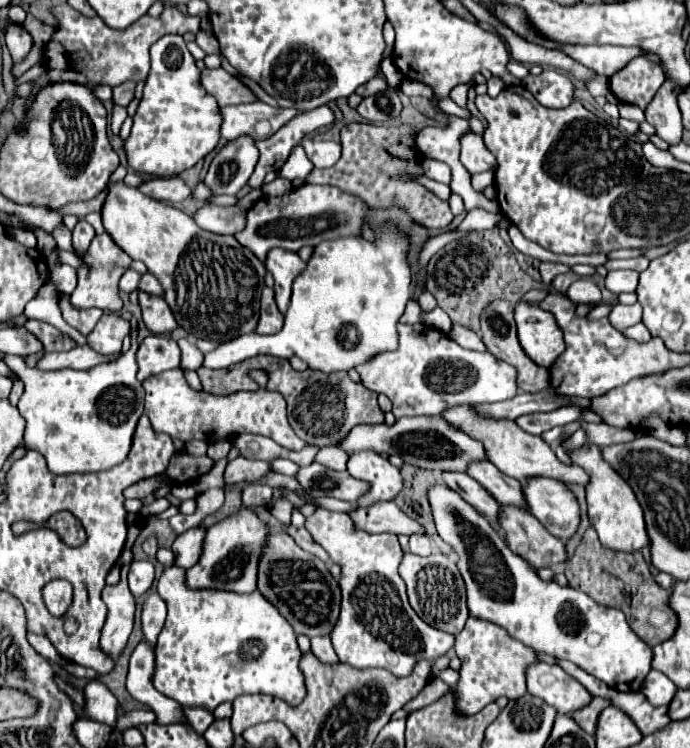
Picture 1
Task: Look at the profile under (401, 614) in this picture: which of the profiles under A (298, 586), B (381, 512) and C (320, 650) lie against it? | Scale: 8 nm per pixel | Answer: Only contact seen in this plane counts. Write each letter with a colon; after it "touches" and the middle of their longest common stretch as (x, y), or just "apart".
A: touches (339, 607)
B: touches (366, 531)
C: touches (334, 649)

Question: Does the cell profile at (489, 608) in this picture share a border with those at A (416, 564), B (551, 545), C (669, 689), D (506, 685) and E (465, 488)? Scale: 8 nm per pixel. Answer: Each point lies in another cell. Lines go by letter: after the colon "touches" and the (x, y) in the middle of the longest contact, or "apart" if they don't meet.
A: touches (464, 584)
B: touches (516, 553)
C: touches (644, 679)
D: touches (505, 630)
E: touches (463, 498)

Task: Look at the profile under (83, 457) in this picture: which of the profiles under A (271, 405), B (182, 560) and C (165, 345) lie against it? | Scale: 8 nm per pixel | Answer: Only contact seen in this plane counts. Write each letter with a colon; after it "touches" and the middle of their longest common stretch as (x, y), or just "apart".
A: touches (144, 397)
B: apart
C: touches (137, 364)

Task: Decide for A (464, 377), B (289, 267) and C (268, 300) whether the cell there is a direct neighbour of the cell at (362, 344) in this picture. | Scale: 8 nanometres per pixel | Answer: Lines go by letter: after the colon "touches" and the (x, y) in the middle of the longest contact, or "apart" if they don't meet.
A: touches (383, 351)
B: touches (291, 287)
C: touches (275, 332)

